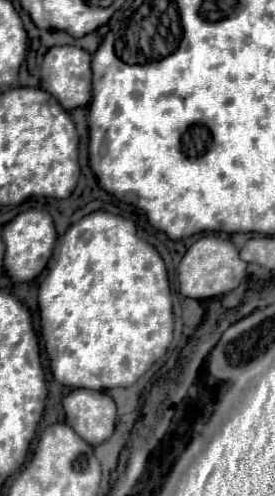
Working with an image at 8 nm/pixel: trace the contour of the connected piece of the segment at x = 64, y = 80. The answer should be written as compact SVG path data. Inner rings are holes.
M52 47L44 55L42 63L42 81L40 87L46 89L66 111L76 107L86 107L90 103L92 91L92 69L90 69L90 53L80 47Z

